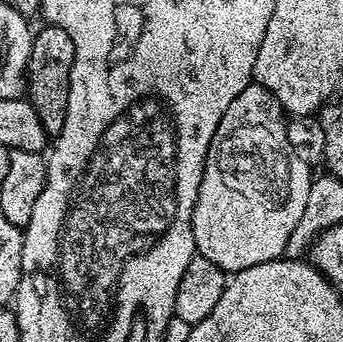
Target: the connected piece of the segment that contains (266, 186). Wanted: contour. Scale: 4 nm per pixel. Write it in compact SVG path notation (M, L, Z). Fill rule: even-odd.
M252 84L233 100L233 104L229 104L229 108L225 108L225 116L221 116L221 124L217 124L217 132L213 132L203 165L201 188L197 192L197 204L193 208L193 240L198 257L217 264L217 268L234 272L282 258L293 228L304 215L313 170L301 160L301 156L297 156L297 152L293 152L287 124L284 108L273 92Z

